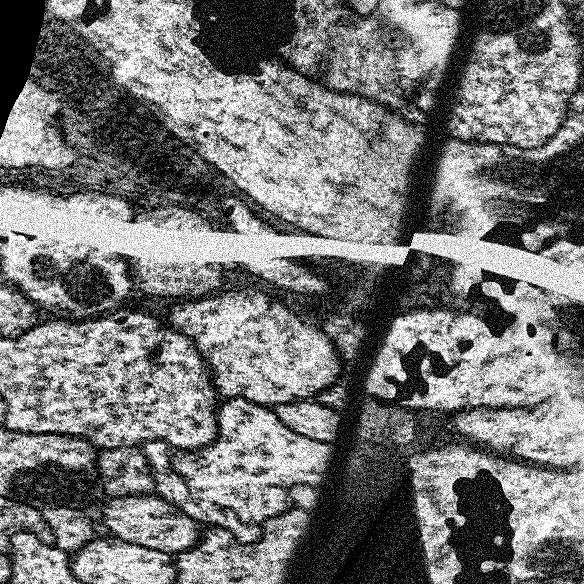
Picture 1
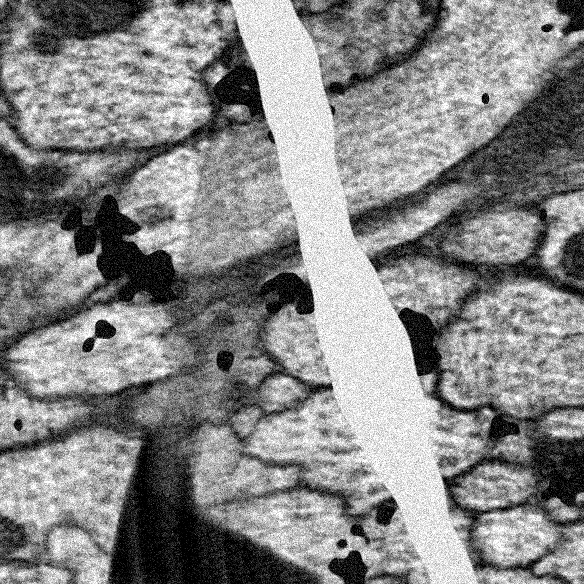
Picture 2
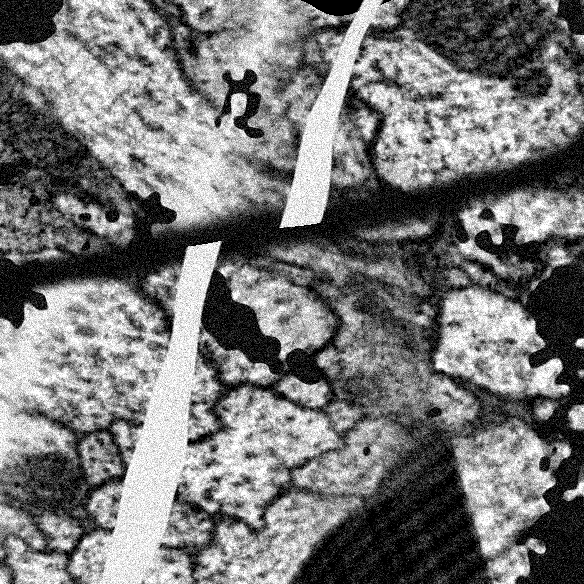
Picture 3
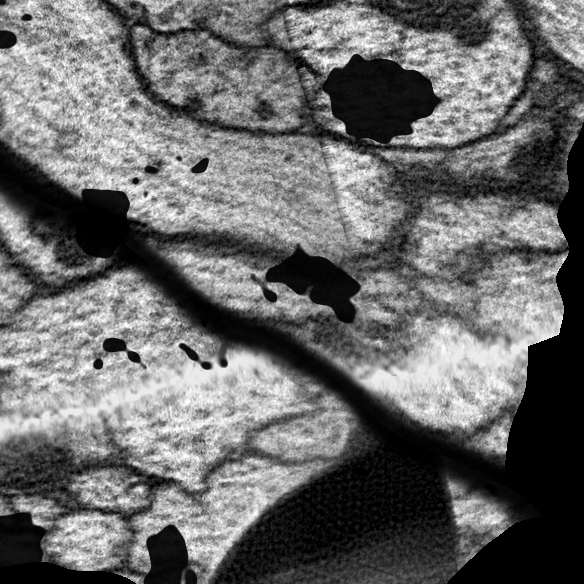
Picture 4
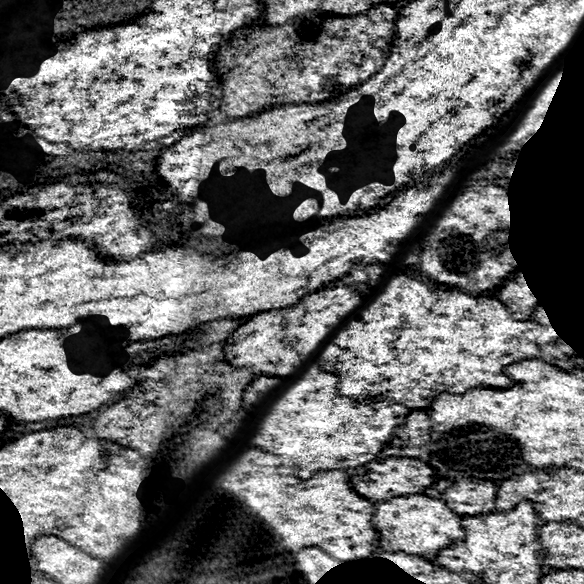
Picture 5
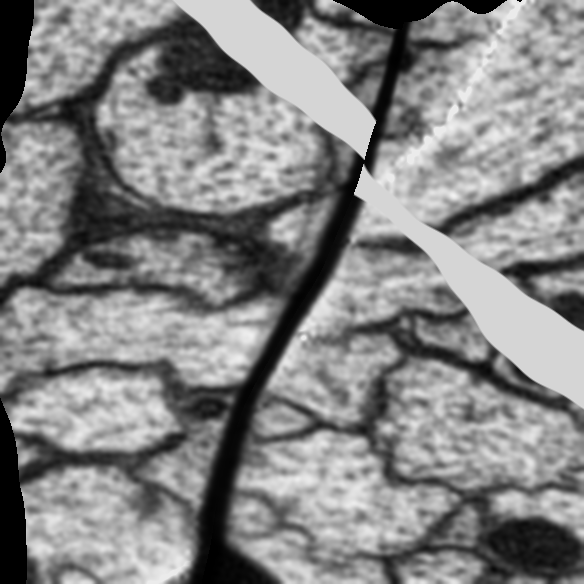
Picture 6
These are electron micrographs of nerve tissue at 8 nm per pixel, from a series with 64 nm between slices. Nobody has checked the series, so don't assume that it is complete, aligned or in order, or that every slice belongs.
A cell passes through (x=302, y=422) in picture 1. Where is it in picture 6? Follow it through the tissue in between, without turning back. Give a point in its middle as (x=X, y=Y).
(x=279, y=420)

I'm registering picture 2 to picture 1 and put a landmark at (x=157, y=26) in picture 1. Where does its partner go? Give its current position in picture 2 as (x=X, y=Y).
(x=495, y=40)

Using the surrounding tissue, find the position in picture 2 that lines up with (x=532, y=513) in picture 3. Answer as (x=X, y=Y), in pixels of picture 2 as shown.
(x=73, y=506)

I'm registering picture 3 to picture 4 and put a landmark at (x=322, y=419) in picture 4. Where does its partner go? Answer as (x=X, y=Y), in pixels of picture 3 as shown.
(x=356, y=454)

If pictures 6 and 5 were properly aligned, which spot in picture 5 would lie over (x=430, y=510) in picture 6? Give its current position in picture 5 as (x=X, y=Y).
(x=378, y=423)

